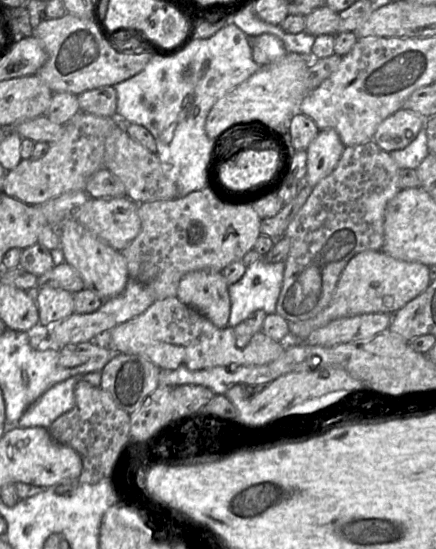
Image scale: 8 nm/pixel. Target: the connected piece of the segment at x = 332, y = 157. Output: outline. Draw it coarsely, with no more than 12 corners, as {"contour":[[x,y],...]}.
{"contour":[[334,129],[306,150],[304,183],[314,187],[337,166],[344,148]]}

